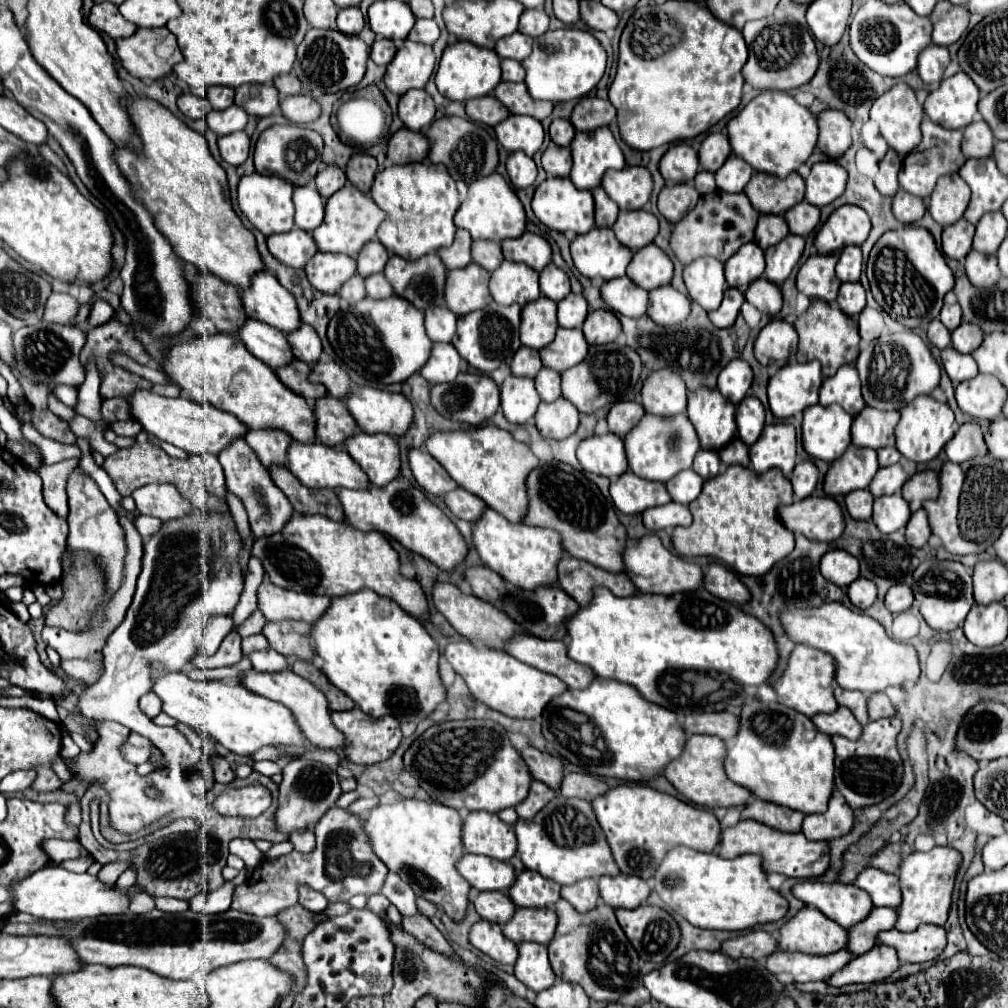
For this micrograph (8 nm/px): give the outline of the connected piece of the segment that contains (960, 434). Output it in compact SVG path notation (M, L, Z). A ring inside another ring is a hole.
M977 423L961 425L955 437L947 443L945 453L951 463L965 463L977 455L987 455L987 445L983 441L981 427Z

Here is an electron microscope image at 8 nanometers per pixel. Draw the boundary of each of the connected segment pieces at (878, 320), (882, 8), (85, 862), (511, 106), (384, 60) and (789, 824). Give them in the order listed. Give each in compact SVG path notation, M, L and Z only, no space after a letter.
M865 307L859 315L859 333L863 343L871 343L873 339L877 339L883 331L885 323L883 323L883 315L877 309Z
M883 1L865 3L851 23L851 49L861 63L871 67L879 75L901 77L917 67L919 53L931 43L931 21L919 17L905 1L887 5Z
M87 855L84 857L79 857L73 860L67 860L60 863L60 867L63 867L69 871L75 873L85 873L87 869L95 862L91 855Z
M501 81L495 87L493 95L513 115L529 115L529 117L535 117L537 121L543 121L553 111L553 103L551 101L535 101L529 95L525 83L507 83L507 81Z
M375 39L373 47L371 47L371 59L377 65L387 65L391 63L391 59L395 57L395 45L391 39Z
M755 799L751 805L745 805L745 809L741 811L741 819L755 819L783 833L799 833L803 817L805 815L799 811L791 811L787 807L779 807L761 799Z

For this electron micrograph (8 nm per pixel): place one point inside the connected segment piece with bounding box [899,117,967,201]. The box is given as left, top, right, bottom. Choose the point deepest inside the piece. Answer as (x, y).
(939, 153)

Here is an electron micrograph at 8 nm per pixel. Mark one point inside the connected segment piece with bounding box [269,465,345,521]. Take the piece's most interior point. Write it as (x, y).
(304, 500)

